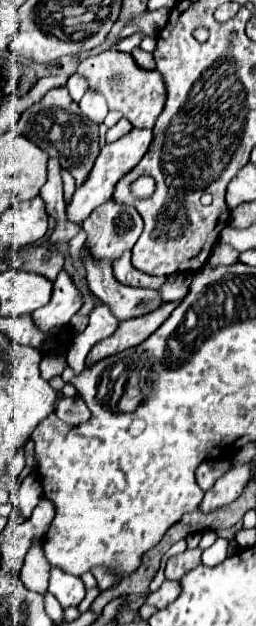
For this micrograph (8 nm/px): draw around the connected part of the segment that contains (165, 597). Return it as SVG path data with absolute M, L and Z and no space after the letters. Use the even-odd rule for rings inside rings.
M166 579L156 593L150 593L150 595L148 595L146 603L152 603L152 605L156 605L158 609L164 609L164 607L170 605L172 601L176 601L178 595L180 595L180 583Z

